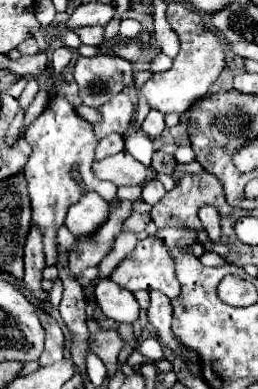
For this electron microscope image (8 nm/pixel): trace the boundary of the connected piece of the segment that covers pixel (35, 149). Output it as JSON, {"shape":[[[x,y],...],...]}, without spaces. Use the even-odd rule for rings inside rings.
{"shape":[[[52,95],[48,99],[44,113],[26,129],[24,139],[32,147],[32,155],[24,167],[26,187],[28,187],[30,201],[32,201],[32,219],[44,231],[46,265],[56,265],[58,253],[56,253],[56,247],[52,241],[56,237],[56,229],[64,223],[68,207],[72,203],[80,201],[80,197],[86,191],[96,191],[106,201],[110,201],[116,195],[116,185],[94,177],[90,167],[94,161],[94,149],[98,145],[98,139],[96,139],[96,135],[92,135],[92,125],[88,121],[84,121],[62,95]],[[74,165],[78,165],[82,169],[74,171]],[[76,173],[82,177],[80,183],[76,183],[76,177],[74,177]]]}

